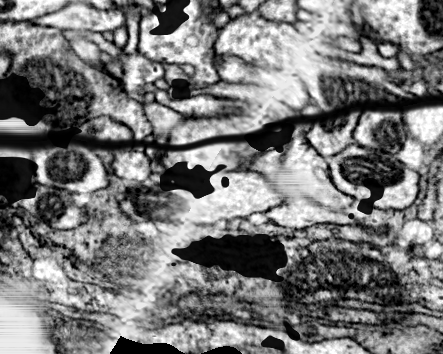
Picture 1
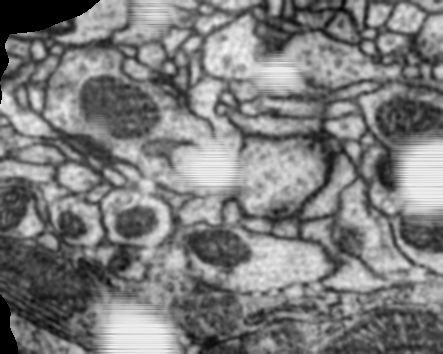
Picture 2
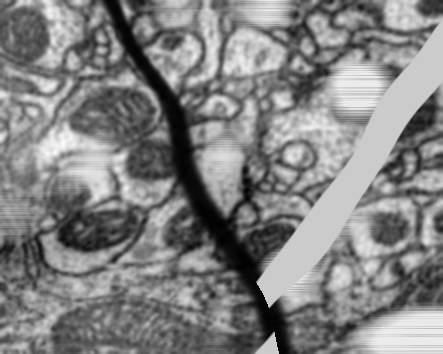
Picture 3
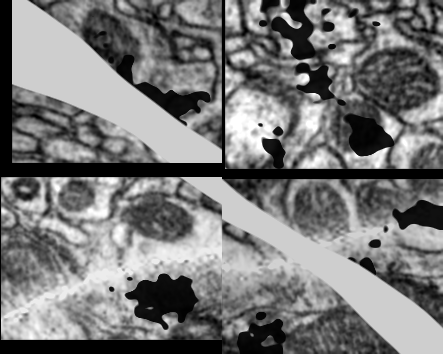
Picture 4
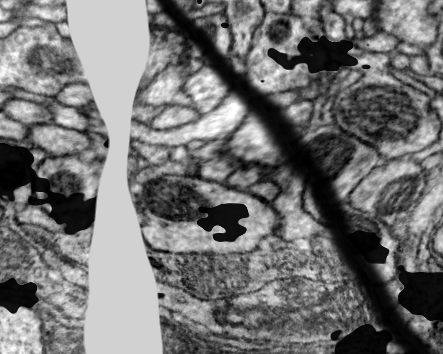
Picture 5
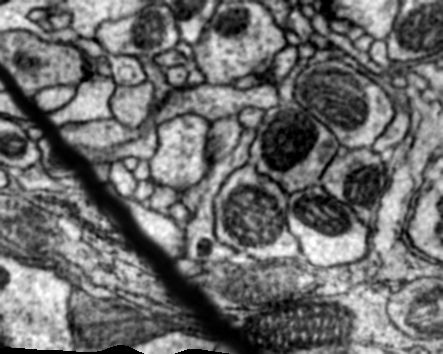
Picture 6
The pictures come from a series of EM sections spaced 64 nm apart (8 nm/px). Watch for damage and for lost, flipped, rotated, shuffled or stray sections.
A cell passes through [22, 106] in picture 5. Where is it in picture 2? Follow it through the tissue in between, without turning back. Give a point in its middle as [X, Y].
[38, 153]

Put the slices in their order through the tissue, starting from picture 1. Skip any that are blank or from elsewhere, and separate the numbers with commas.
1, 2, 3, 4, 5, 6

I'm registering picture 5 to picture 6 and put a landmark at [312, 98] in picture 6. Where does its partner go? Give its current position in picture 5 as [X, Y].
[353, 114]

